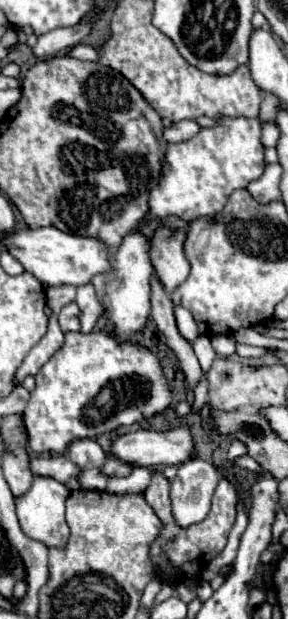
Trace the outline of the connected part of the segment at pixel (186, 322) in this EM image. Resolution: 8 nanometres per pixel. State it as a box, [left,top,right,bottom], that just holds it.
[174,305,200,341]

